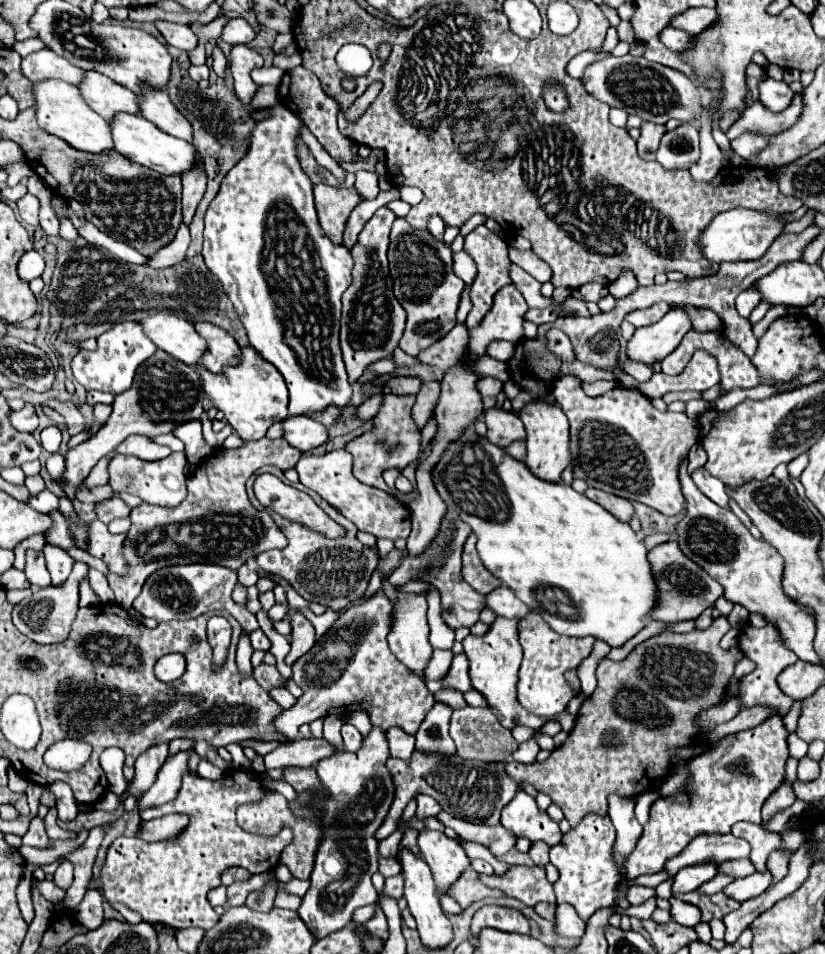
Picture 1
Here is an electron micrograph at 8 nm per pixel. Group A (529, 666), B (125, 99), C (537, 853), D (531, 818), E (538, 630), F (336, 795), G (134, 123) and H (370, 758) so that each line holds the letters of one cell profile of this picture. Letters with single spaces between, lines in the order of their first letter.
A E
B
C
D
F H
G

